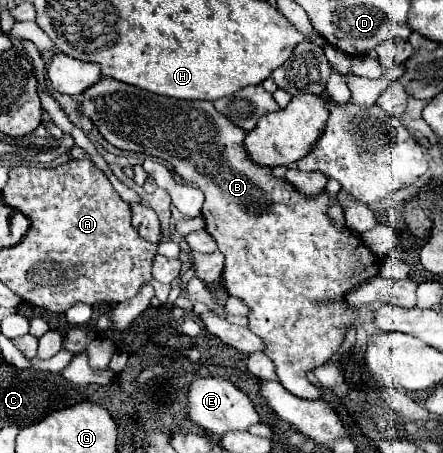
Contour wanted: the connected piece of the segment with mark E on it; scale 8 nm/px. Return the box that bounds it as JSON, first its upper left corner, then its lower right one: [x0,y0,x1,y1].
[188,377,260,435]

